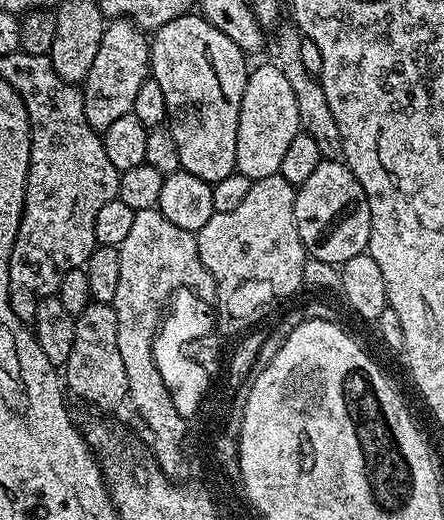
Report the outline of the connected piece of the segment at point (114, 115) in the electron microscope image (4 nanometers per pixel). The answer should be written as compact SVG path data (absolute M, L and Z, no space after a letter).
M124 17L107 20L104 35L100 35L100 47L96 50L92 71L88 71L81 86L84 115L92 128L99 131L107 129L116 119L120 119L120 115L133 113L140 83L149 77L150 41L147 34Z

